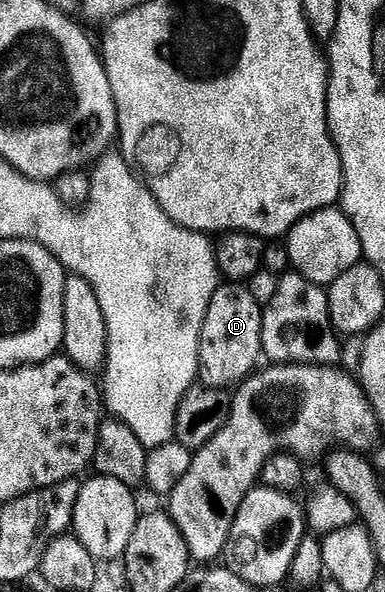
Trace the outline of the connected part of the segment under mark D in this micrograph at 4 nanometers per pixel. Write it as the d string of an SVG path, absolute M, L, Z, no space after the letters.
M224 282L206 310L200 339L199 379L207 387L235 389L257 371L256 363L262 360L262 318L264 309L254 302L247 286L240 282Z

